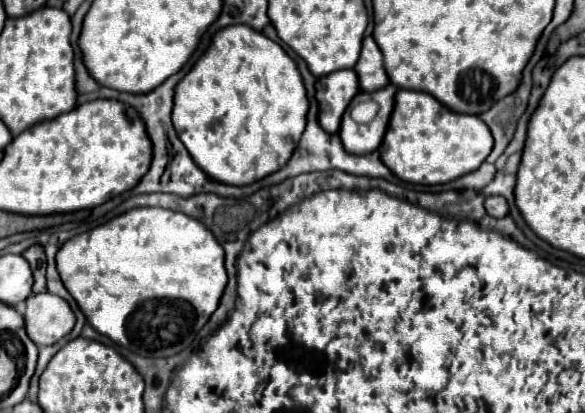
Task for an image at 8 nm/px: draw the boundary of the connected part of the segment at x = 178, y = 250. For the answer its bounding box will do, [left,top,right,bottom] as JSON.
[57,207,227,357]

